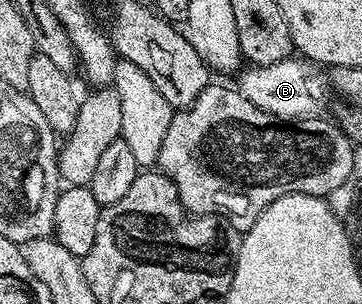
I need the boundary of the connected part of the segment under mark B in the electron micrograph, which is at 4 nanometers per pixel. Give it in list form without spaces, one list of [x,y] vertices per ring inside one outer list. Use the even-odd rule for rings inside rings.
[[[289,58],[282,62],[274,62],[265,68],[248,66],[239,73],[238,91],[254,106],[266,110],[275,116],[285,119],[306,120],[321,115],[324,103],[328,100],[329,85],[316,72],[311,63],[300,58]],[[325,84],[325,85],[324,85]]]

